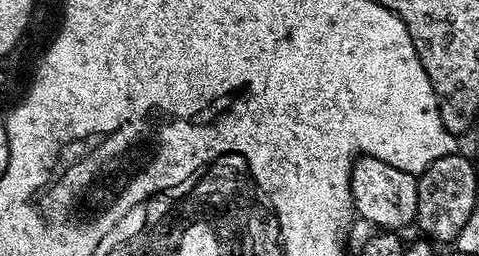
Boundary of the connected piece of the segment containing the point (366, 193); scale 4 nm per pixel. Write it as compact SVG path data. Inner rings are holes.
M362 155L353 162L351 195L356 216L378 225L378 230L402 231L417 220L417 177L407 171L399 171L399 167L391 167L391 163L383 163L383 159Z

